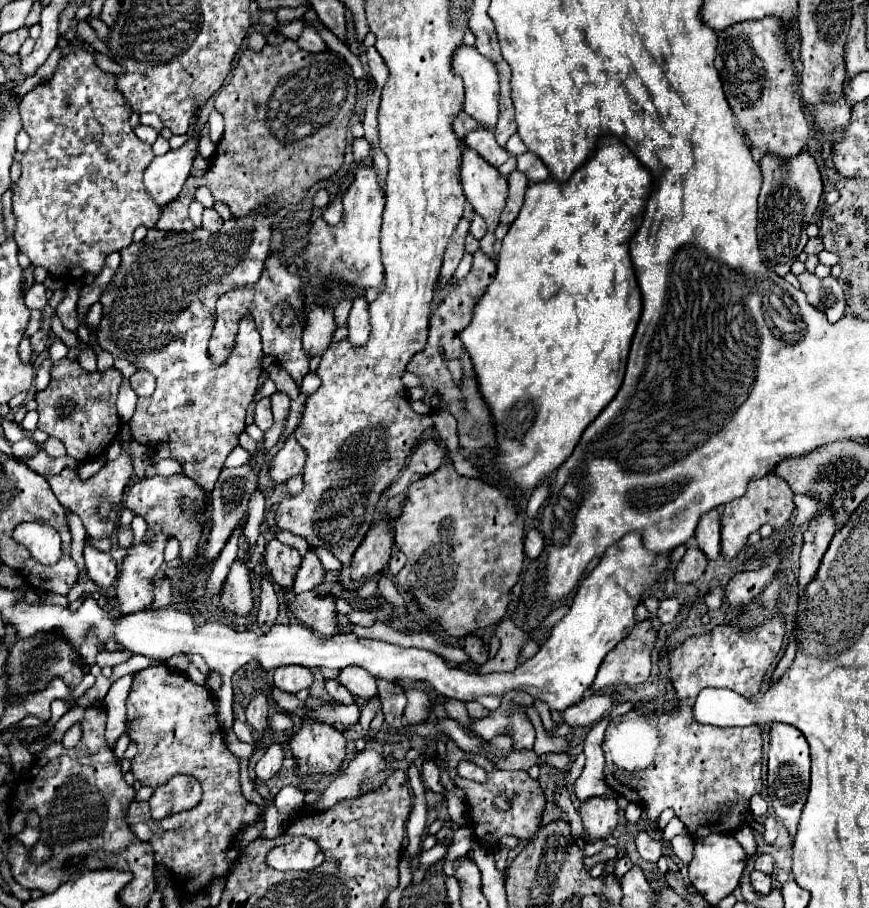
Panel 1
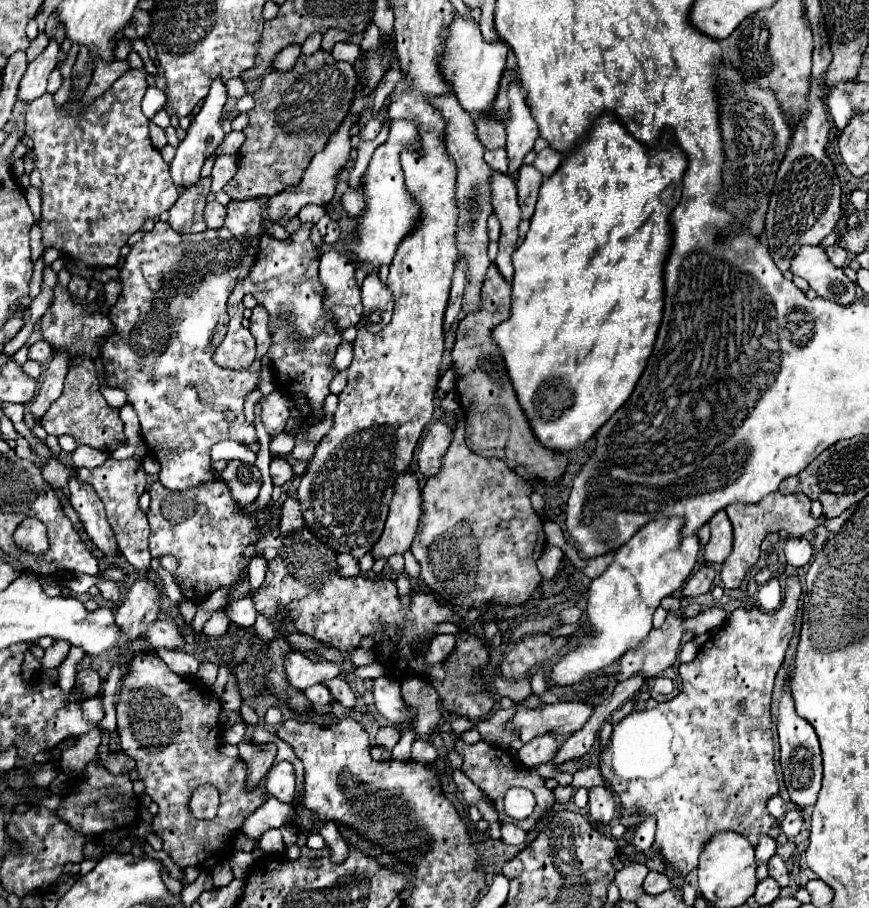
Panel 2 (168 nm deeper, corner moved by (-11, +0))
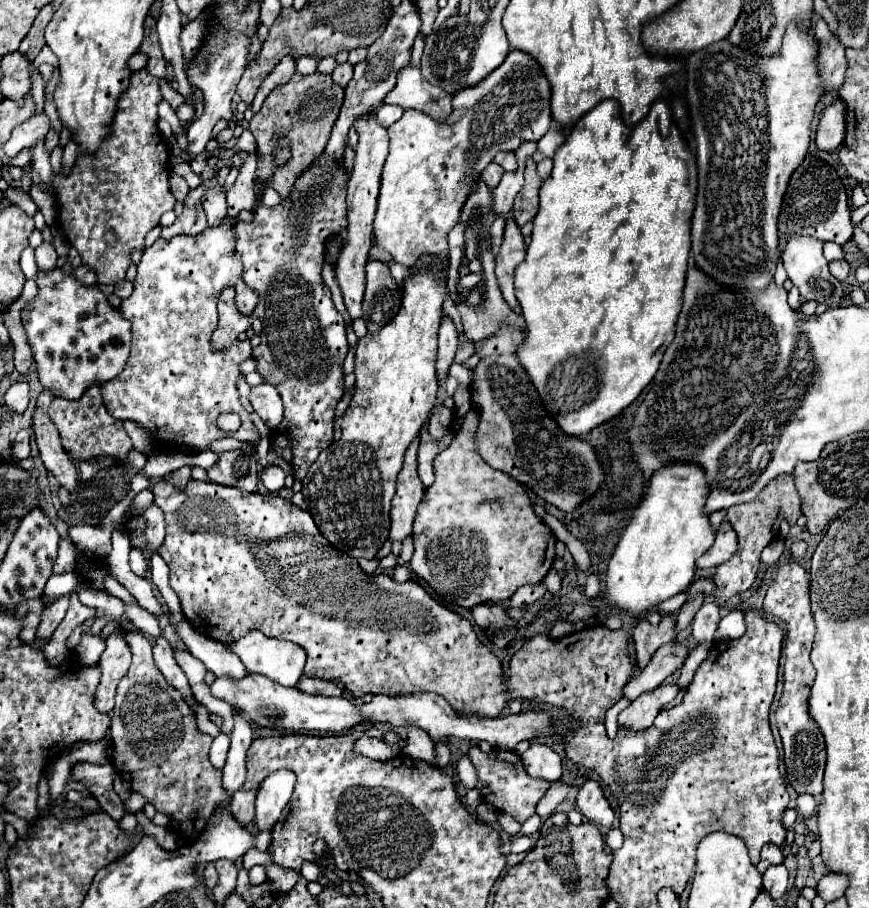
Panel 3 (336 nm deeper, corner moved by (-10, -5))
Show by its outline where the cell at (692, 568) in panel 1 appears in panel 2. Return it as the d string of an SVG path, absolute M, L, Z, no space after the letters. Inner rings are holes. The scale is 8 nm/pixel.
M700 567L694 575L690 575L690 579L686 581L684 589L682 589L682 595L684 597L698 597L698 595L704 595L710 591L712 587L712 581L714 581L714 569L712 567Z

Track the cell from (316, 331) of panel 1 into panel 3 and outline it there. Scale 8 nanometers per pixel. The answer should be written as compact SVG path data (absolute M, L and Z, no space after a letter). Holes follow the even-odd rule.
M365 116L365 120L357 120L355 124L359 132L359 144L355 146L355 168L351 174L351 180L347 184L347 240L339 252L339 258L335 262L335 278L337 284L343 292L343 302L349 312L349 316L355 320L359 318L361 312L361 302L363 302L363 292L365 292L365 264L367 264L367 254L373 242L373 216L377 210L377 194L379 194L379 178L381 178L381 168L385 162L385 156L389 152L389 136L387 128L377 124L375 118Z

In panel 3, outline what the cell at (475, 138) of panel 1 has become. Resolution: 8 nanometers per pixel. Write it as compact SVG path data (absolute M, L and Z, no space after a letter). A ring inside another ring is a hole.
M491 162L485 170L483 170L483 180L491 186L491 188L495 188L497 184L499 184L499 180L501 180L501 174L503 174L503 168L497 164L497 162Z

